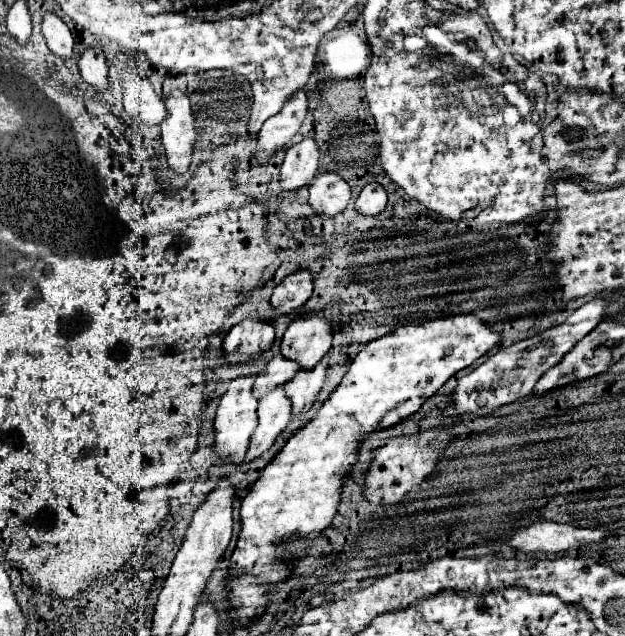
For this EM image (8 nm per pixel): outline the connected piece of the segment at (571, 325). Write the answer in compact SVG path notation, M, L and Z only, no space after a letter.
M591 299L579 309L575 309L565 323L555 325L551 329L545 329L537 333L535 337L523 339L519 343L513 343L511 347L501 347L497 353L487 357L485 363L475 367L469 375L459 379L459 385L455 387L451 401L455 401L453 409L447 409L445 415L463 415L463 413L477 413L477 415L489 415L497 407L505 403L513 403L521 397L531 395L535 383L541 379L545 371L555 367L565 353L569 353L575 343L579 343L587 333L591 333L601 321L603 311L607 307L607 301Z

